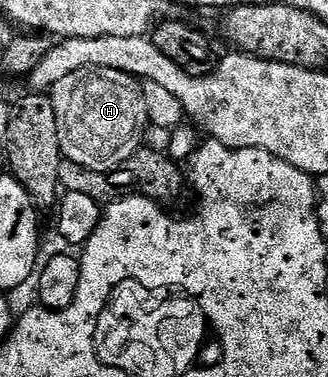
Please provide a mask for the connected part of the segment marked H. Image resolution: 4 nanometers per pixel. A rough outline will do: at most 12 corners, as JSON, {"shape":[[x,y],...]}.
{"shape":[[110,67],[52,85],[63,160],[109,174],[145,144],[144,85]]}

